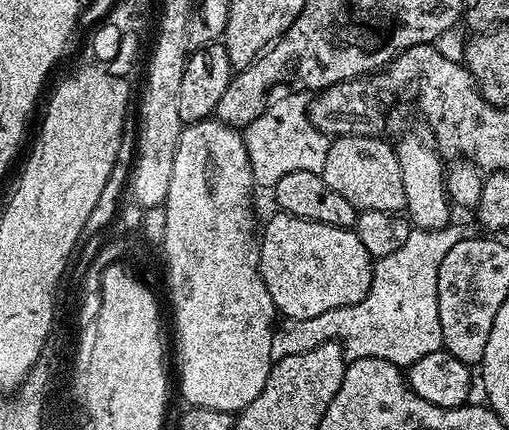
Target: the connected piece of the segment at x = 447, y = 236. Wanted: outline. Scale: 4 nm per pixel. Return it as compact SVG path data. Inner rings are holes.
M448 225L439 231L412 229L401 249L389 253L389 257L374 260L371 269L371 288L357 305L329 309L329 313L321 313L308 319L283 319L273 333L272 360L309 353L309 349L317 349L317 345L337 342L342 345L343 354L348 360L377 357L396 363L400 369L406 369L412 363L421 361L421 357L442 351L441 317L437 317L437 269L441 269L445 253L449 253L449 249L457 245L457 241L469 239L473 234L472 228L455 226Z

